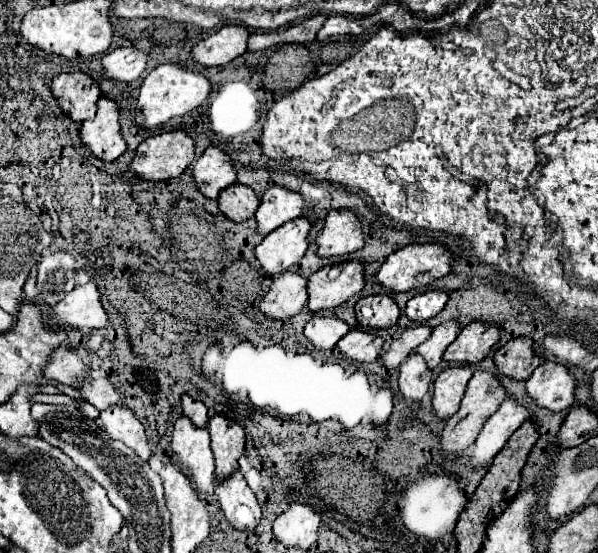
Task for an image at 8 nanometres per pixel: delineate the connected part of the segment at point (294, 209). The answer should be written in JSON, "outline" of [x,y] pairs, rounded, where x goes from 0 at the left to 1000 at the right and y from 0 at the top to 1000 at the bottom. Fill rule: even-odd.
{"outline":[[[472,336],[448,340],[428,383],[431,423],[452,423],[475,401],[498,394],[505,387],[505,376],[508,376],[508,358],[498,347],[478,344]]]}

